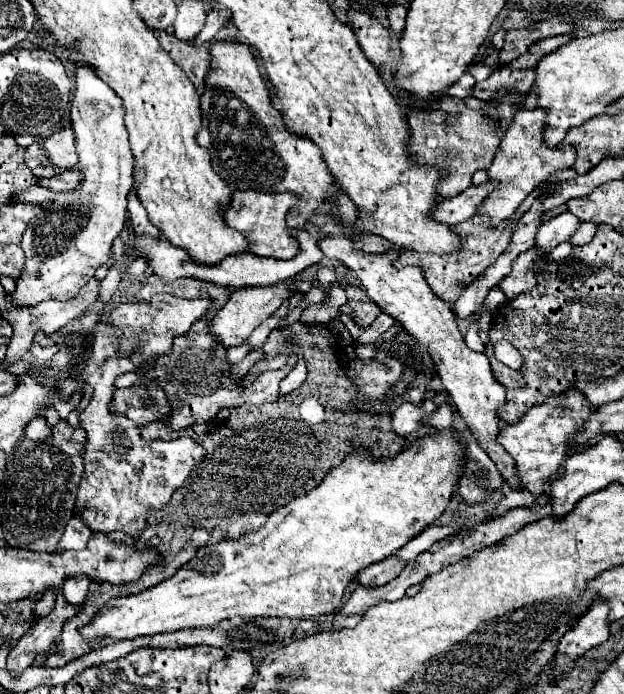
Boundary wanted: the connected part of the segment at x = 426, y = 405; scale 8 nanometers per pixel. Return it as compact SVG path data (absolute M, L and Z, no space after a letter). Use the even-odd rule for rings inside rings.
M426 399L420 405L414 403L402 403L394 413L392 413L392 433L406 437L406 435L418 435L424 431L424 425L420 425L420 419L424 415L434 413L438 407L430 399Z

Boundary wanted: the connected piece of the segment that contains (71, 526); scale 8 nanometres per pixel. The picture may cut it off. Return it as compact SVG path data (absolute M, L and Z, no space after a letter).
M70 519L66 523L66 531L60 539L60 549L72 549L72 551L80 551L86 547L88 539L92 537L92 531L88 527L88 523L84 523L82 519Z

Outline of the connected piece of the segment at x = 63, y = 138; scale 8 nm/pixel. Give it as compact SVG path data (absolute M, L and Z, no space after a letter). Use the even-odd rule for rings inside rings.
M62 129L42 141L48 159L60 169L74 169L78 165L76 135L72 129Z

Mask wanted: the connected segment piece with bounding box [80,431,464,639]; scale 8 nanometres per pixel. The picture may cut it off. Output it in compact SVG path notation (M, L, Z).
M454 431L422 437L400 451L394 459L386 461L374 461L366 449L358 449L338 467L330 469L316 489L276 509L260 529L248 531L238 539L224 539L198 549L196 555L180 567L176 575L172 575L172 579L164 579L164 583L158 583L152 589L110 599L92 617L92 621L80 629L80 633L84 639L134 639L140 635L192 627L214 627L216 623L232 617L310 619L334 613L342 605L342 591L358 571L394 555L444 513L454 493L454 485L460 479L462 465L462 445Z

